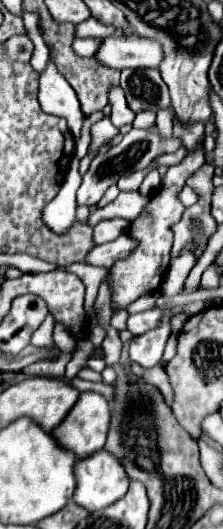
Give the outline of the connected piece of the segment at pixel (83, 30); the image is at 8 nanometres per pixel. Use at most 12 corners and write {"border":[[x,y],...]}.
{"border":[[94,17],[76,25],[76,37],[110,37],[114,27],[104,27]]}

